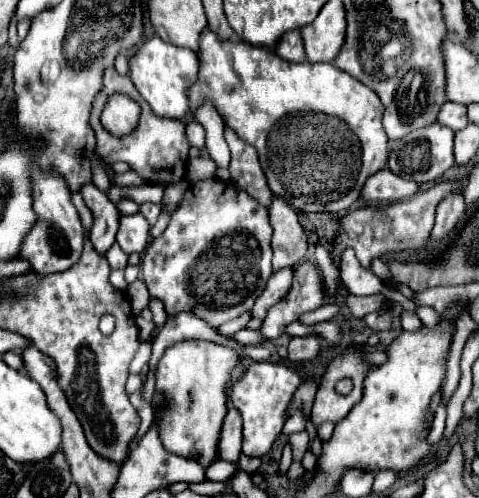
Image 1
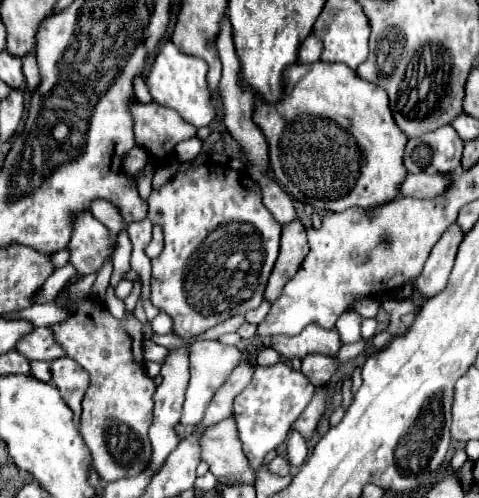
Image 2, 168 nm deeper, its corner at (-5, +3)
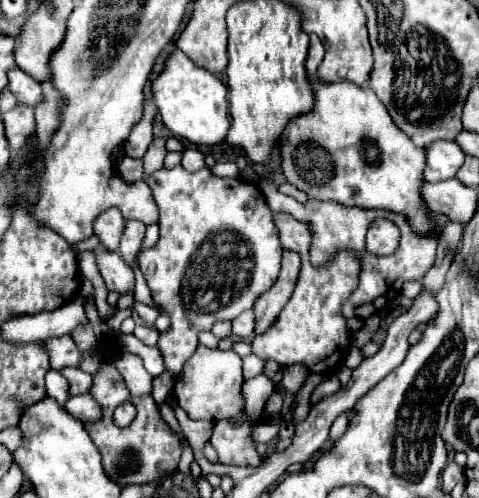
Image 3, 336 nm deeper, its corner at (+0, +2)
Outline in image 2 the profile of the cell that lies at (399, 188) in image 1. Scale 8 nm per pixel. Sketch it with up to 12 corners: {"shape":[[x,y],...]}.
{"shape":[[440,173],[408,175],[402,195],[434,199],[452,179]]}

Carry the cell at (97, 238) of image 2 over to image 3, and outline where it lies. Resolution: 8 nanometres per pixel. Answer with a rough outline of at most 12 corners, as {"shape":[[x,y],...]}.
{"shape":[[93,250],[109,290],[135,286],[133,268],[117,252]]}

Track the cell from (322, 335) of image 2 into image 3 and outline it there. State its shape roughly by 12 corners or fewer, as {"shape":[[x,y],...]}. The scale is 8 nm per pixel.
{"shape":[[275,212],[303,266],[295,292],[251,344],[259,358],[331,374],[351,346],[341,304],[359,260],[309,262],[307,226]]}

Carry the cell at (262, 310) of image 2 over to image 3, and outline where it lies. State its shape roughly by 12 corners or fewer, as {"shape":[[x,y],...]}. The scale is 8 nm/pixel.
{"shape":[[245,310],[233,320],[233,334],[249,338],[255,334],[255,314]]}

